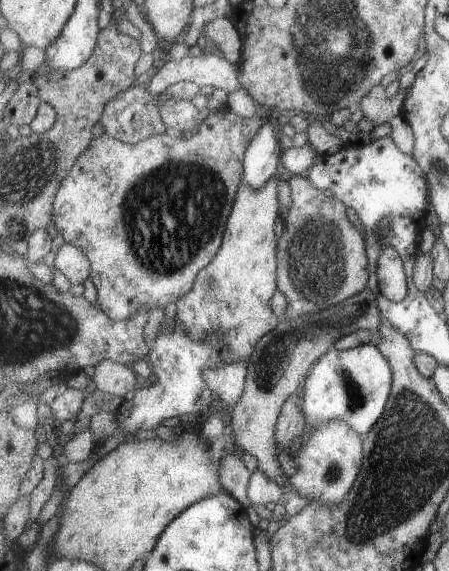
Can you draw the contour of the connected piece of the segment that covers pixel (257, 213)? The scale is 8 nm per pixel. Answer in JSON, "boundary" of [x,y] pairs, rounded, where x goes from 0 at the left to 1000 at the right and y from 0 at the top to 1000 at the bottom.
{"boundary":[[[610,310],[597,317],[588,331],[570,335],[552,324],[537,324],[506,394],[494,434],[465,468],[459,468],[439,487],[434,503],[394,531],[394,560],[410,566],[423,583],[441,594],[459,594],[459,587],[490,587],[499,594],[503,615],[494,629],[506,637],[555,629],[572,611],[575,601],[597,583],[619,574],[624,559],[610,550],[606,525],[621,510],[621,417],[615,401],[628,394],[626,354],[619,352],[619,324],[626,317]]]}

